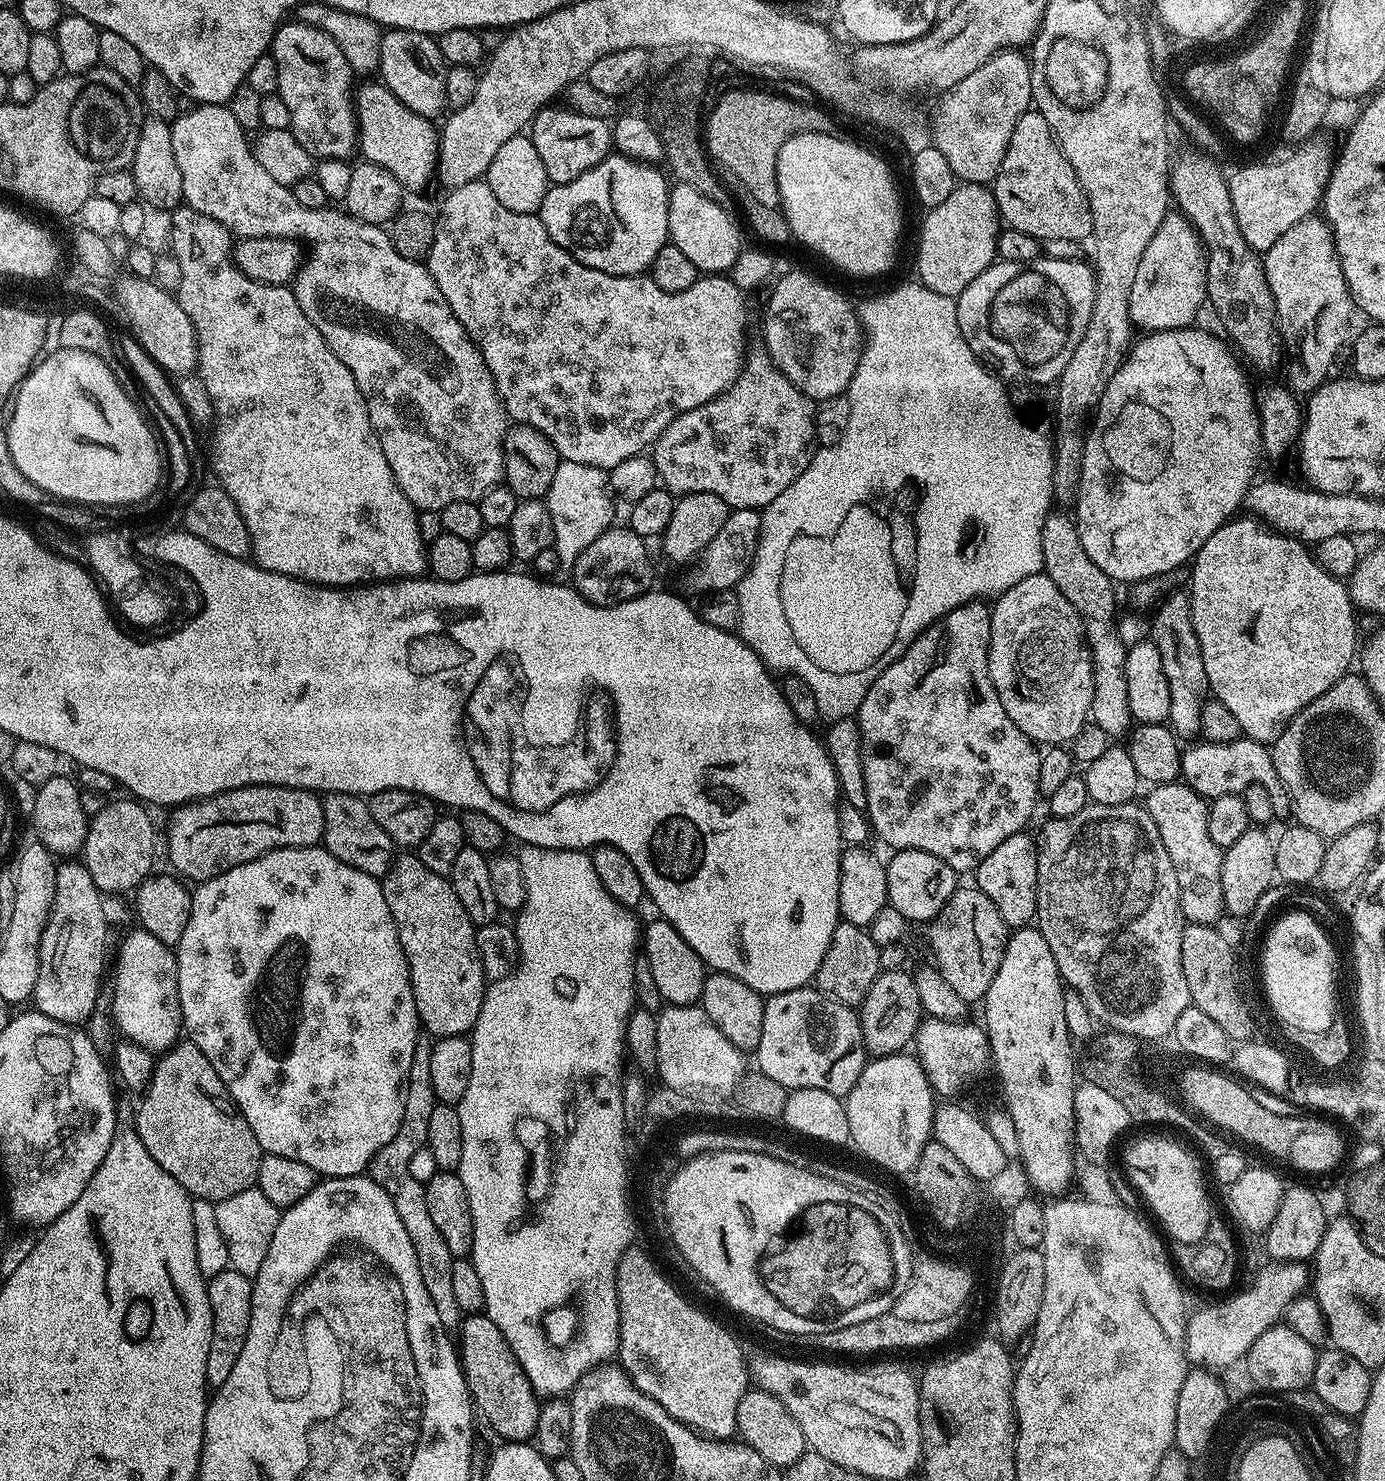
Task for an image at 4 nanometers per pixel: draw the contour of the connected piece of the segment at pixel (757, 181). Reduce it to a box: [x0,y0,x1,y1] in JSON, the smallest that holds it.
[706,88,832,208]

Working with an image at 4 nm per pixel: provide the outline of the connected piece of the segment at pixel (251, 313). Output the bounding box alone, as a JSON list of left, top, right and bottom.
[171,206,426,589]

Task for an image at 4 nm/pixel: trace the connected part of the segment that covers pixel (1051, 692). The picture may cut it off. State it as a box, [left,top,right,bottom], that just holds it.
[988,574,1094,746]

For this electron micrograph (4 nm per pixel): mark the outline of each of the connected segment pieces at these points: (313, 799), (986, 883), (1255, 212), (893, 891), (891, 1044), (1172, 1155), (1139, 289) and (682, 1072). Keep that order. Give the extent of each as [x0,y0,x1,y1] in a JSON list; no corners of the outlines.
[[168,784,324,882],[974,834,1038,930],[1228,138,1334,253],[886,848,958,922],[858,970,922,1057],[1124,1136,1214,1244],[1128,214,1207,332],[658,1006,745,1090]]

